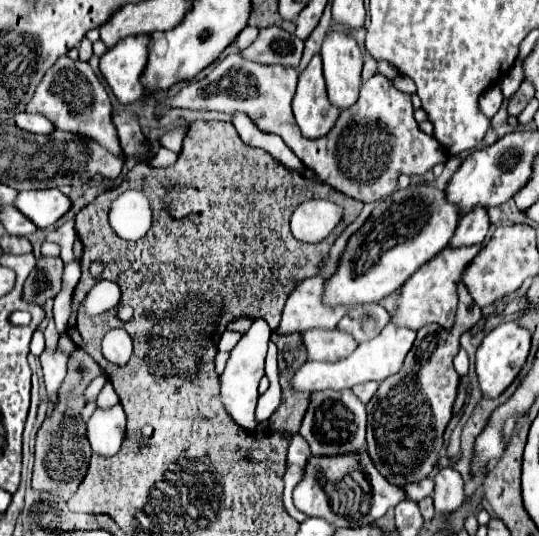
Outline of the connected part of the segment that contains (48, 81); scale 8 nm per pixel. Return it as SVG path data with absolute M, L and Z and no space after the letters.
M68 55L58 57L58 61L52 65L52 69L48 69L34 97L26 105L26 113L40 113L48 117L54 123L54 127L60 131L92 137L96 143L104 145L104 149L108 149L110 153L126 161L126 155L120 149L116 127L112 125L112 105L110 105L108 93L102 87L102 83L96 79L92 67L80 59L74 61Z

